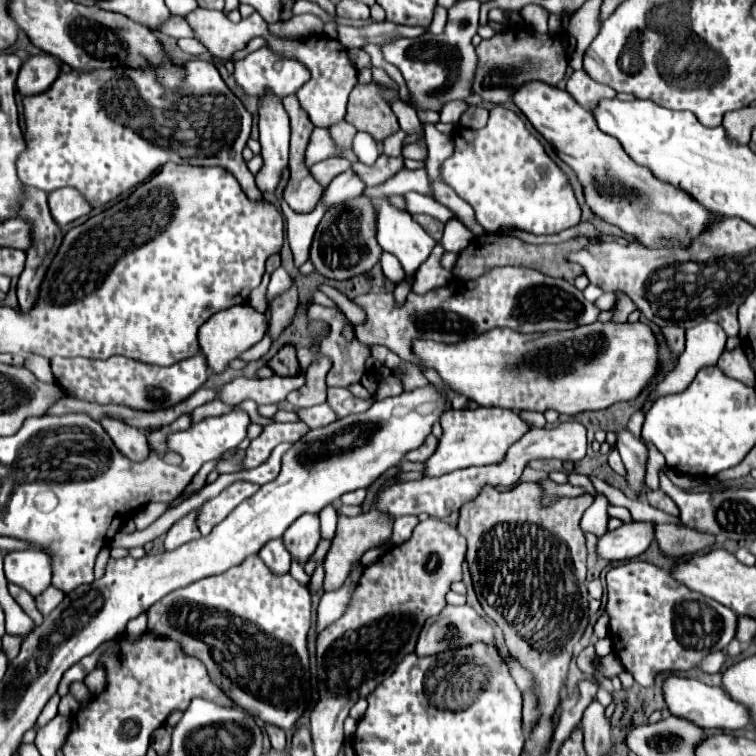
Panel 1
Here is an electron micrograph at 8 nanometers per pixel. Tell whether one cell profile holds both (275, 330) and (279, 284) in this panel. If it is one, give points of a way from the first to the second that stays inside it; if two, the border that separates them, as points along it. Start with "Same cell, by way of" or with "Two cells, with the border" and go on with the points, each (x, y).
Two cells, with the border (268, 327), (271, 325), (272, 318), (271, 304), (280, 295), (287, 294), (294, 285)

